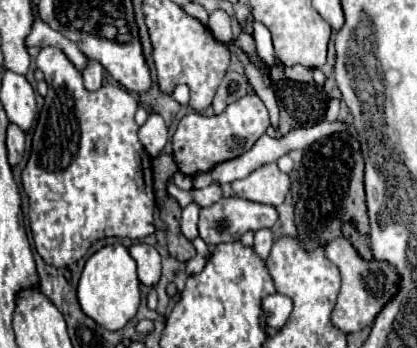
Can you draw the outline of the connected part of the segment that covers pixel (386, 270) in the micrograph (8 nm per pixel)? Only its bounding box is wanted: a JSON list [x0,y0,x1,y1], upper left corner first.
[325,236,399,332]

